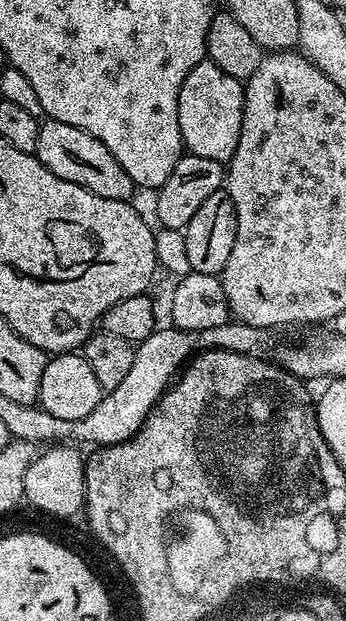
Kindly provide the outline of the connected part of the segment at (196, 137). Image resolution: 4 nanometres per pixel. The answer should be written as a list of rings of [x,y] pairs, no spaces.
[[[207,57],[186,73],[178,93],[178,125],[184,146],[191,154],[210,157],[210,161],[225,165],[229,163],[234,149],[238,149],[243,116],[244,83],[241,80],[230,77],[230,73],[222,73]]]

